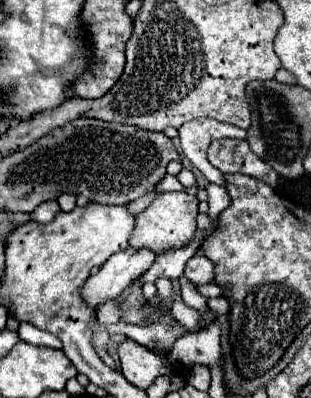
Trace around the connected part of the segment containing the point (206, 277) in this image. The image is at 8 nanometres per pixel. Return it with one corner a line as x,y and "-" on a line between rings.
194,255
194,257
186,263
184,275
186,275
194,285
214,283
214,263
210,263
204,255

